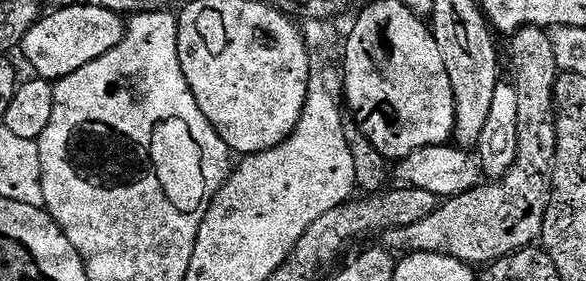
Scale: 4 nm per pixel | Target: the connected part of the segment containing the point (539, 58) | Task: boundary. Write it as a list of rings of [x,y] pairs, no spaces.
[[[522,27],[510,36],[511,48],[505,55],[511,58],[510,82],[517,89],[517,157],[511,170],[501,181],[491,181],[486,185],[474,187],[472,191],[462,191],[459,195],[444,198],[425,221],[417,225],[394,227],[391,231],[382,232],[382,246],[392,253],[437,253],[448,255],[462,263],[472,265],[490,265],[498,259],[509,257],[513,253],[538,244],[543,233],[543,222],[547,205],[551,202],[551,174],[555,171],[555,154],[559,138],[555,124],[555,83],[561,74],[557,57],[553,57],[553,45],[550,34],[542,27]]]

